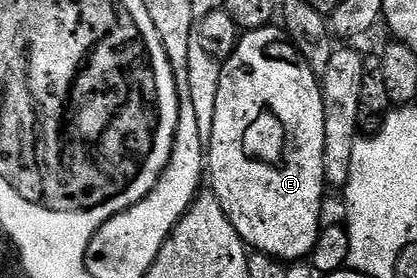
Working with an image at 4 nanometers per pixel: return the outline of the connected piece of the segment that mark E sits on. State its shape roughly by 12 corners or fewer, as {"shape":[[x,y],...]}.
{"shape":[[285,30],[222,64],[209,187],[248,248],[310,256],[323,88]]}

